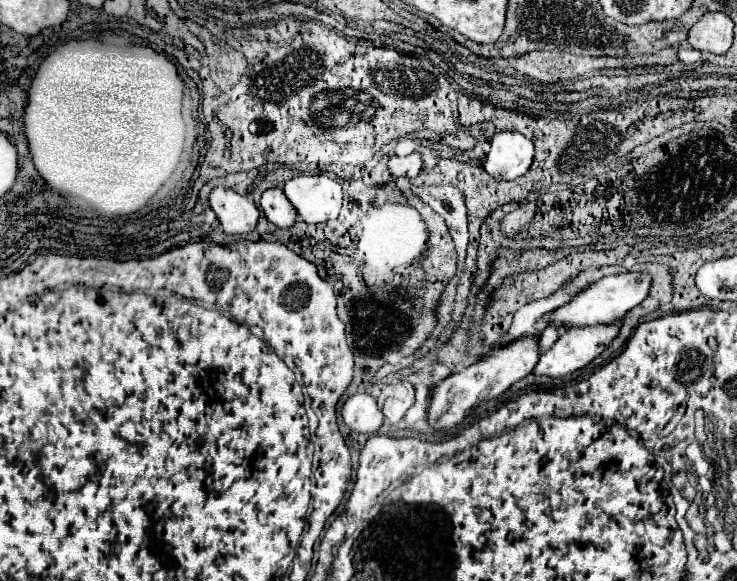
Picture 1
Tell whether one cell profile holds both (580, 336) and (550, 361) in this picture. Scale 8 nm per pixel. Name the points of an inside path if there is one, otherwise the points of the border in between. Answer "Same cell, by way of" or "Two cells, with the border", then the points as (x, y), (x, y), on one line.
Same cell, by way of (572, 358)

